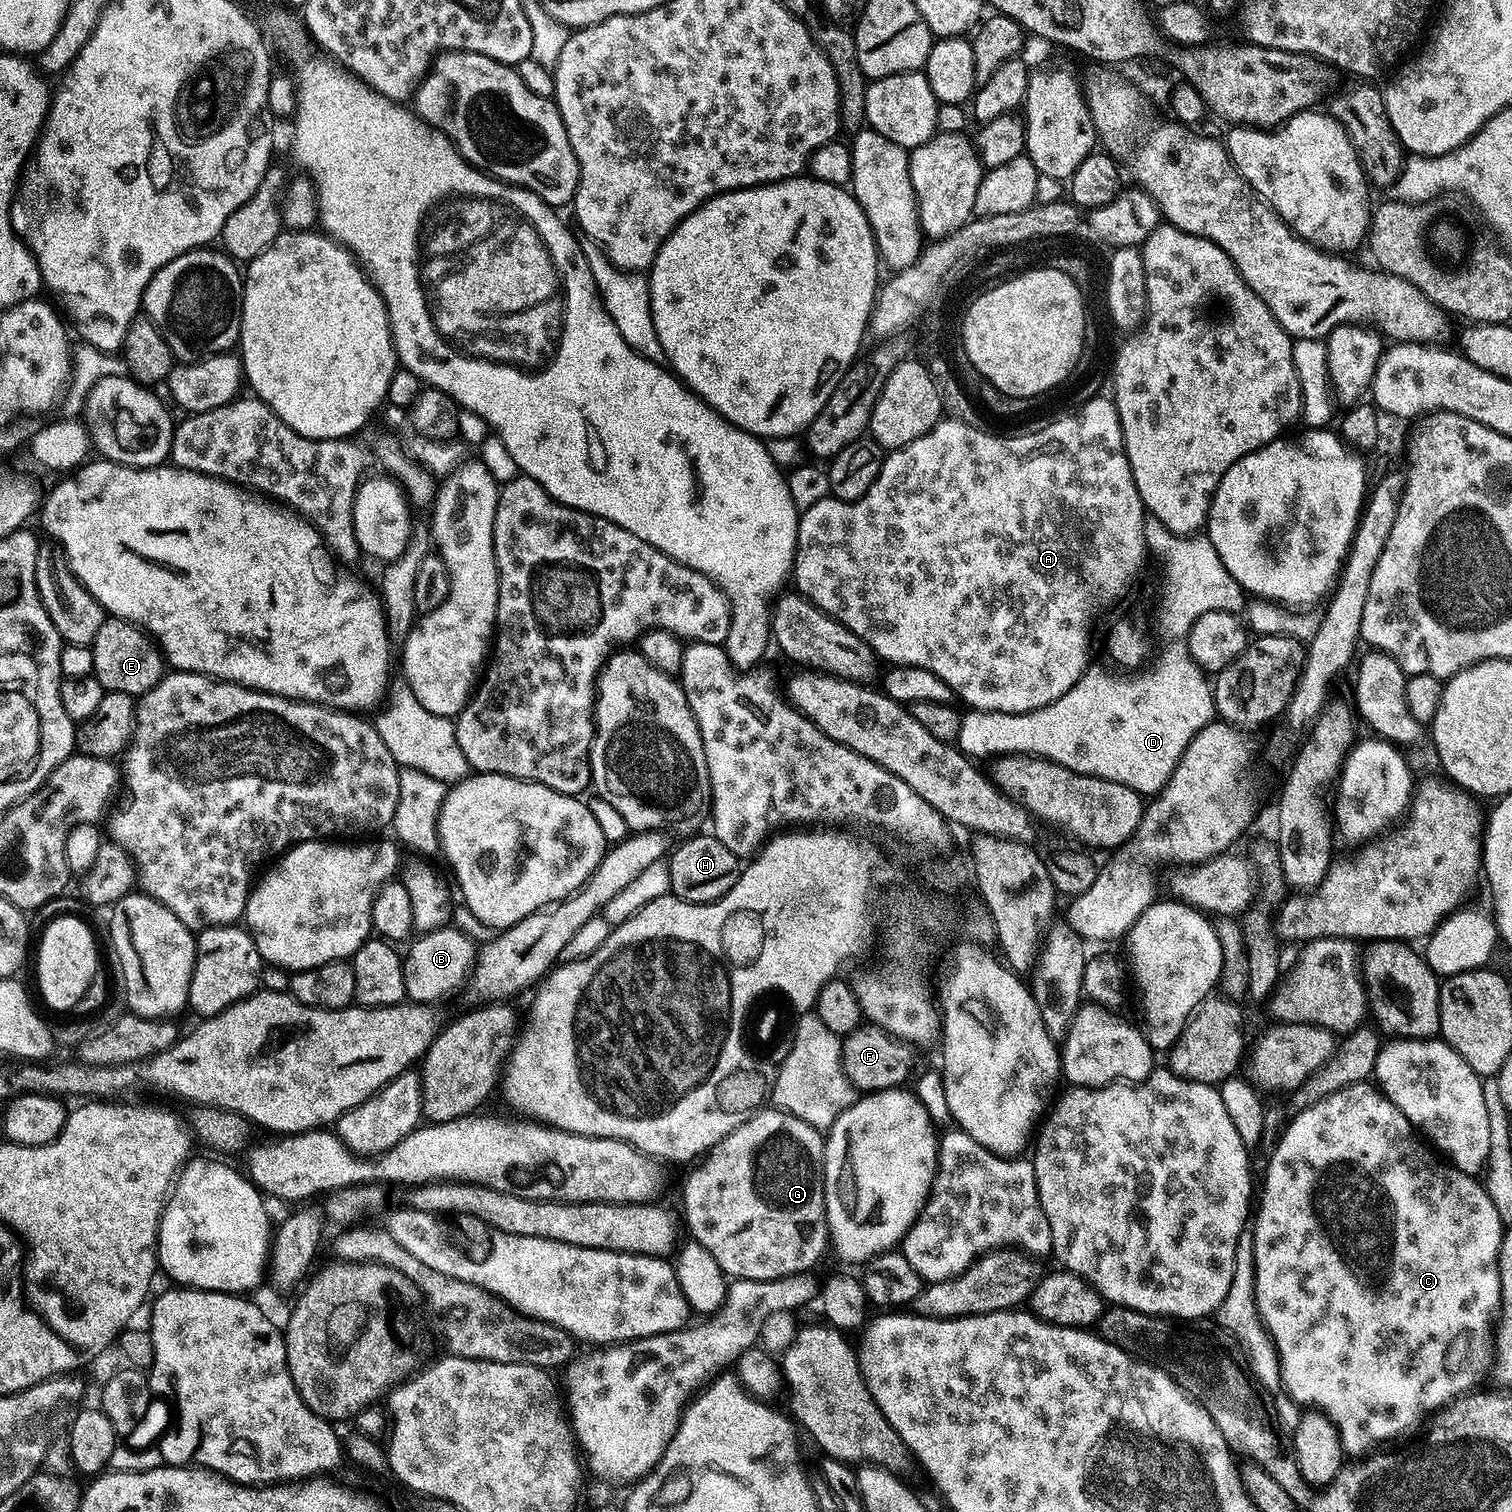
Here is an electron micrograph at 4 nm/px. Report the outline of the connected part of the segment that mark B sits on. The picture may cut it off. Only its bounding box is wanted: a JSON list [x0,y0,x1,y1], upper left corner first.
[403,926,477,1002]

